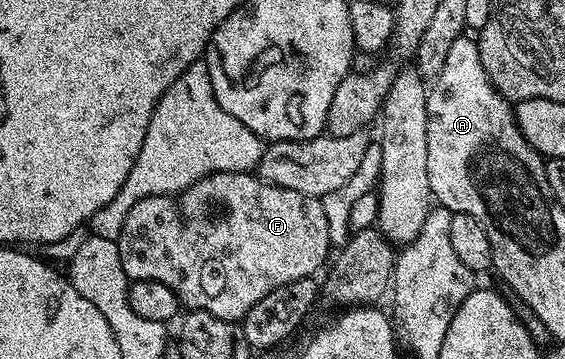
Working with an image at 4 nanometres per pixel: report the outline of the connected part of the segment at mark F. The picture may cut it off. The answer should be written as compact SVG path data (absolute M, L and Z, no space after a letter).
M216 172L173 196L148 196L135 202L123 221L117 244L130 281L163 282L186 309L234 322L245 317L259 298L267 298L271 290L320 273L331 256L322 201L299 194L299 190L267 184L253 172Z

